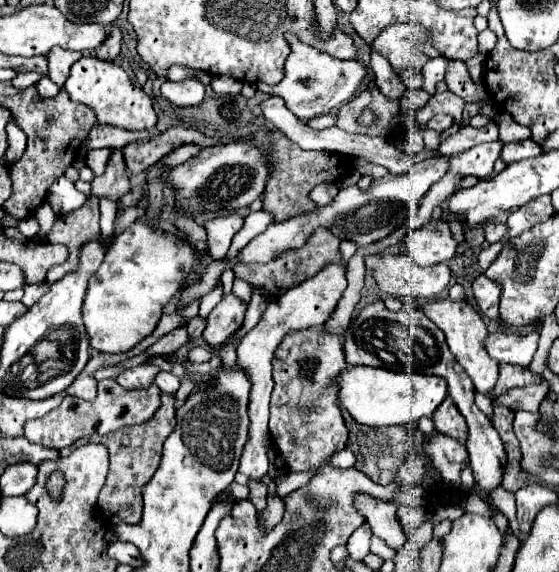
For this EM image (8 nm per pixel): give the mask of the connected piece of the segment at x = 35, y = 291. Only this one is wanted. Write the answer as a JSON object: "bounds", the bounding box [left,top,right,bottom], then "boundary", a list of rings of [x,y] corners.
{"bounds":[24,282,50,308],"boundary":[[[40,282],[40,284],[32,284],[32,286],[24,286],[24,306],[26,308],[32,308],[46,292],[50,290],[50,284],[48,282]]]}

